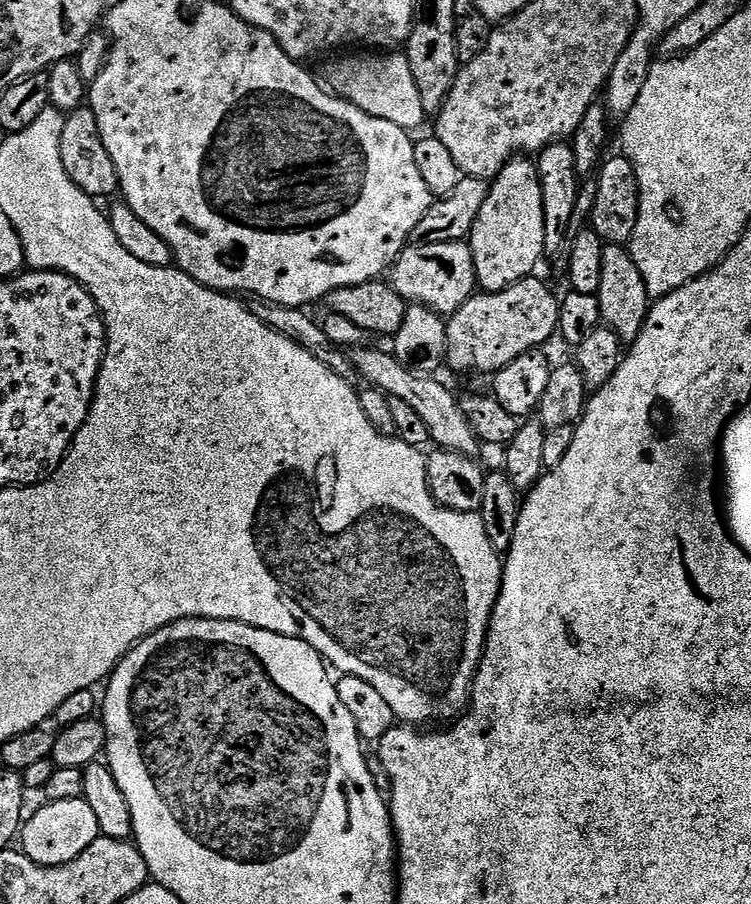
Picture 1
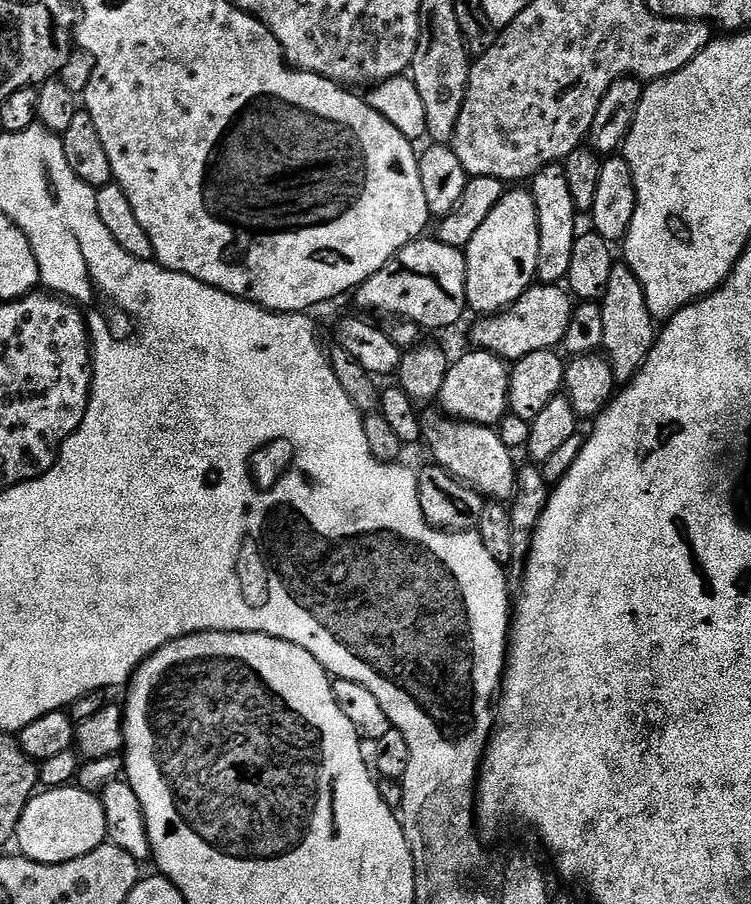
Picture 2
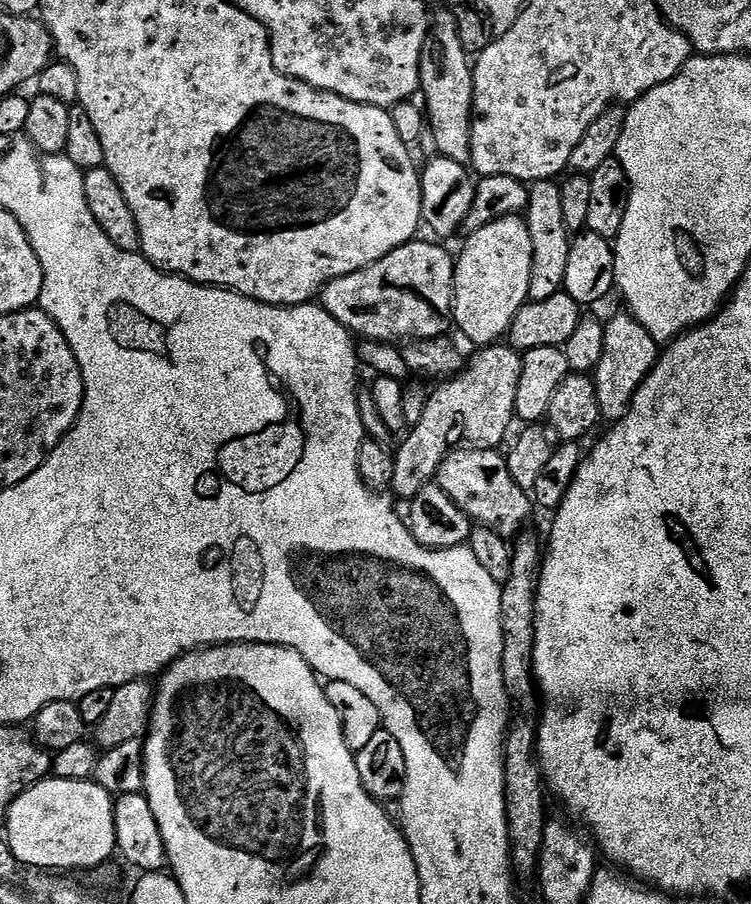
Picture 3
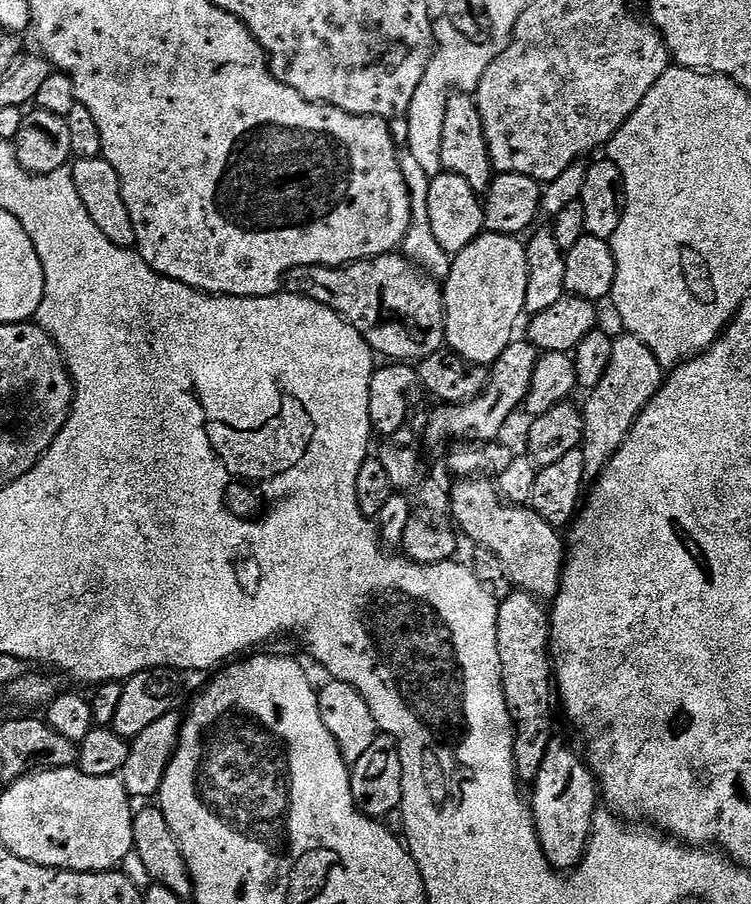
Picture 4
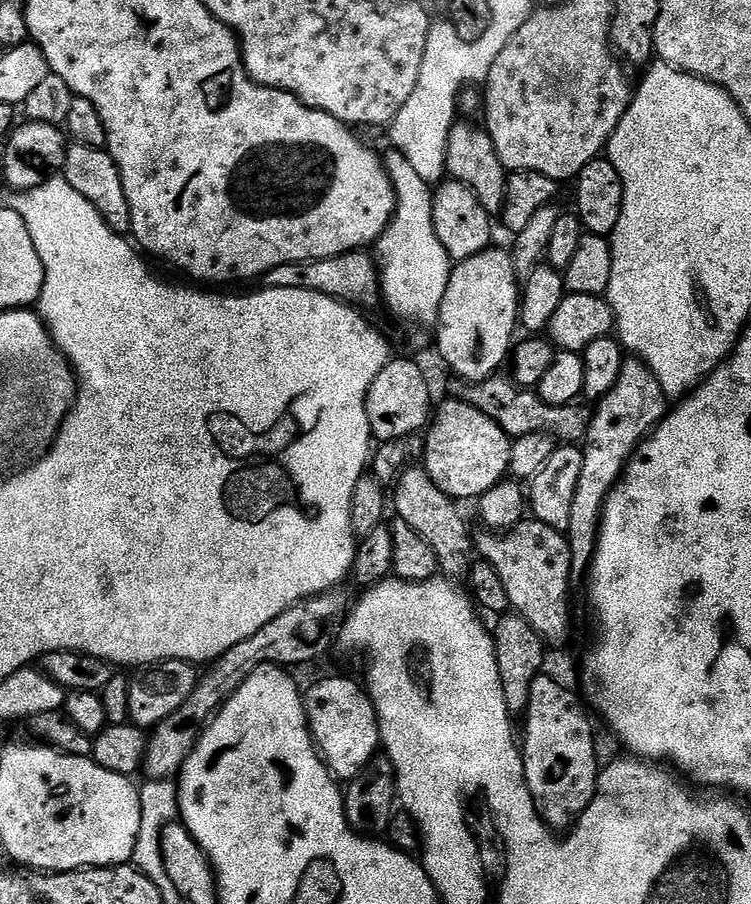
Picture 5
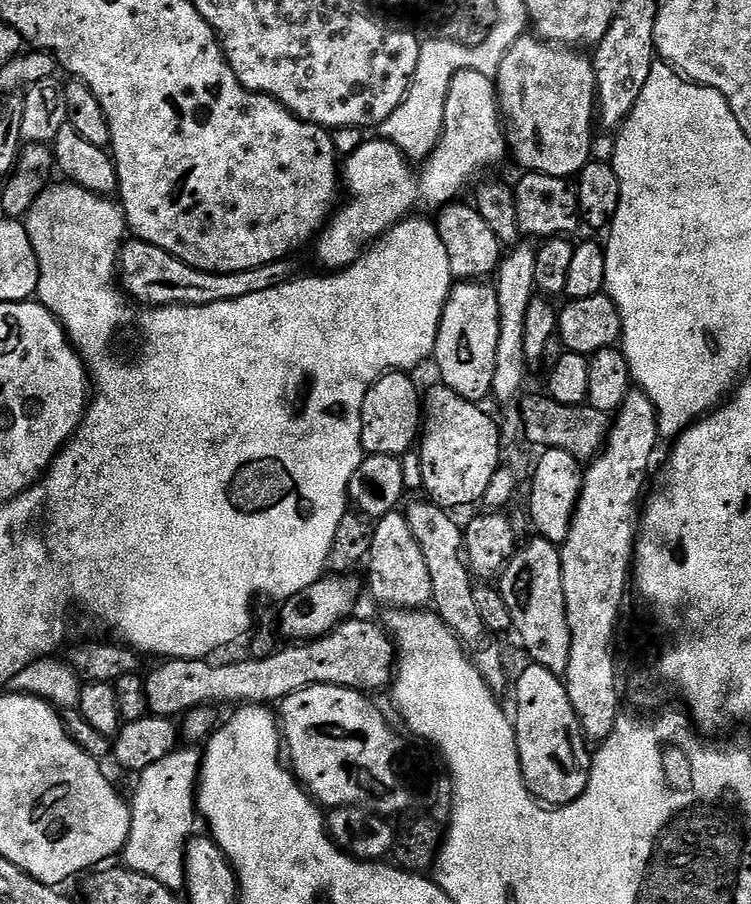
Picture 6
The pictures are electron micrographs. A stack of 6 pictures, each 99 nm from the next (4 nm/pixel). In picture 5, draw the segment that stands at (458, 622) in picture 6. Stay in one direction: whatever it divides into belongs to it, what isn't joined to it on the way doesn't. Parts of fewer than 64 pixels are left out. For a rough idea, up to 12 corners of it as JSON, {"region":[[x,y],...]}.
{"region":[[420,466],[394,485],[395,515],[432,548],[439,571],[467,577],[457,501]]}

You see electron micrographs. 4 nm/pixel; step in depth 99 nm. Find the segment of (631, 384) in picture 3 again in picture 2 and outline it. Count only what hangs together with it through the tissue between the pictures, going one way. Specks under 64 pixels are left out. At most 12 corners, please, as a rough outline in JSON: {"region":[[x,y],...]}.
{"region":[[613,263],[599,305],[603,355],[633,380],[658,328],[642,282]]}

